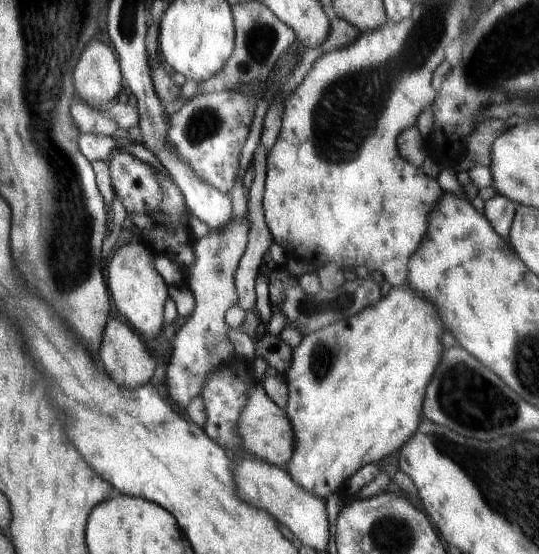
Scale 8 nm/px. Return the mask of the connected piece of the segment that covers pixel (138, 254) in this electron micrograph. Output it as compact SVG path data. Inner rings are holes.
M139 239L136 243L121 247L108 270L108 283L111 285L112 297L115 299L119 315L145 337L155 337L163 327L163 305L169 293L165 279L153 267L153 257L151 253L147 253L147 246Z

